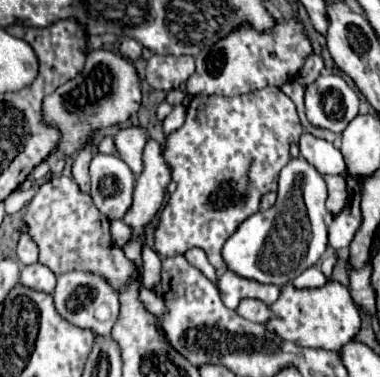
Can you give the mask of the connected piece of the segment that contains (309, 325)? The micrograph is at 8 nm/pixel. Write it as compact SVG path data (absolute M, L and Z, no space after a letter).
M329 281L315 291L299 291L293 285L287 285L283 287L283 295L279 295L279 299L271 305L271 311L275 311L275 317L271 319L271 323L267 323L267 327L299 347L321 347L337 351L339 347L343 347L343 343L349 343L361 329L359 309L349 289L335 281Z

